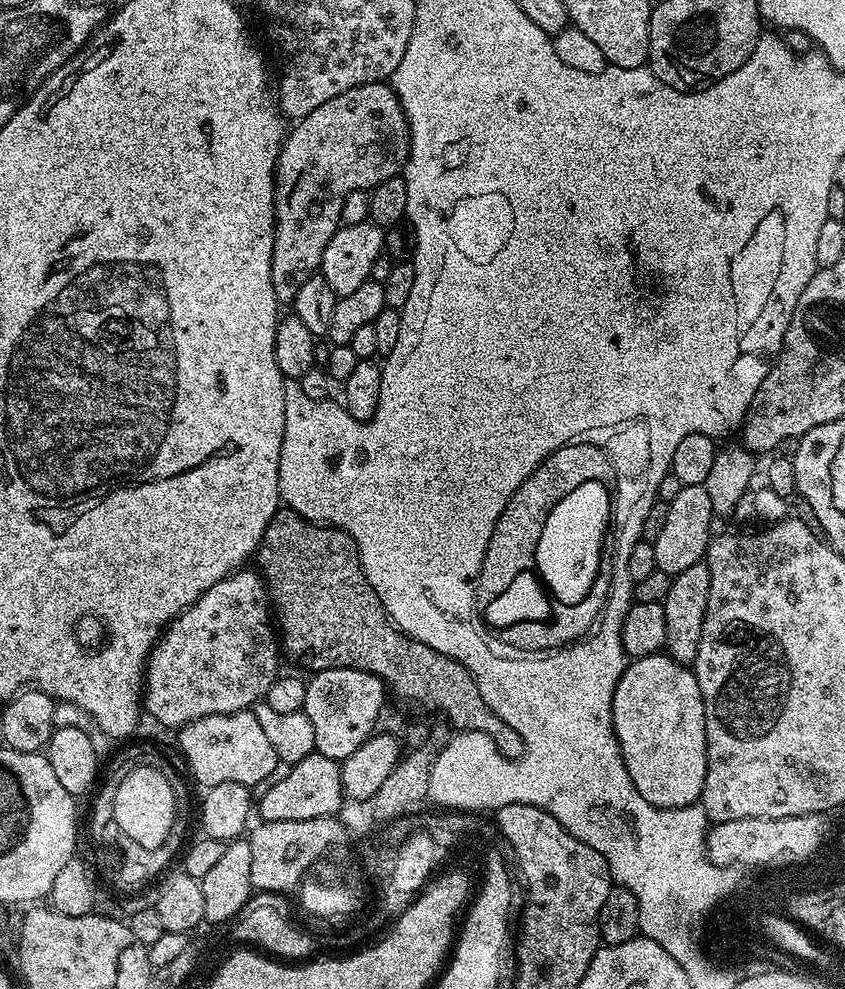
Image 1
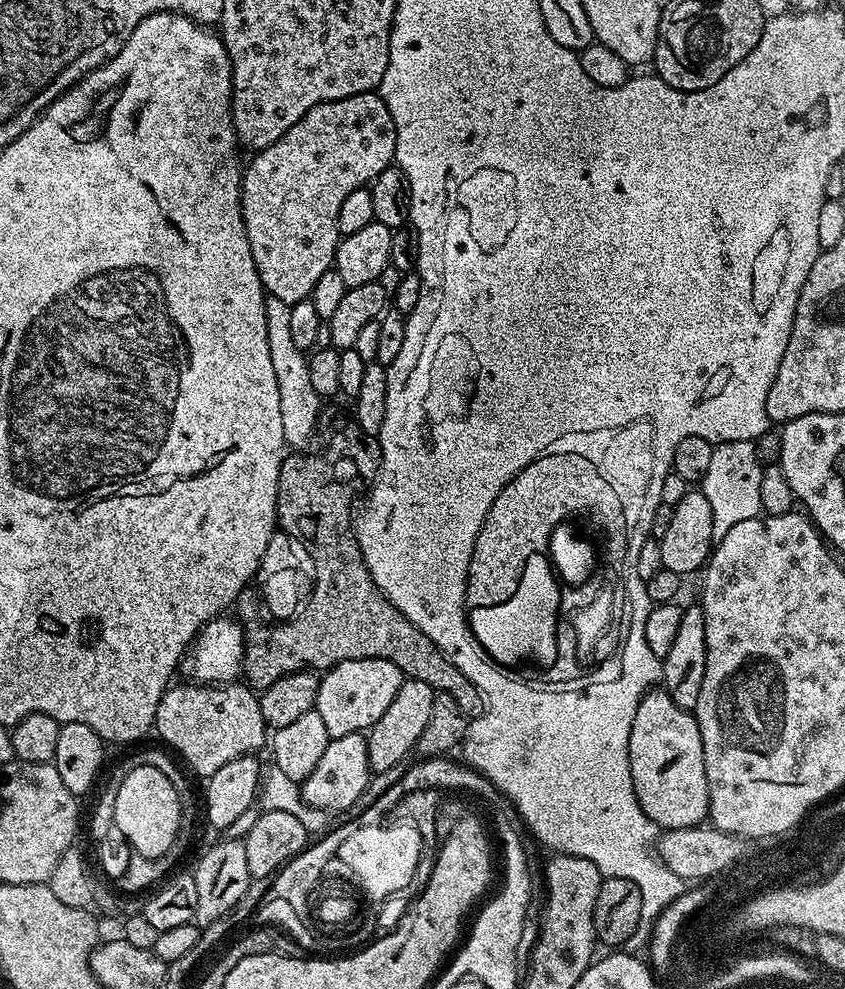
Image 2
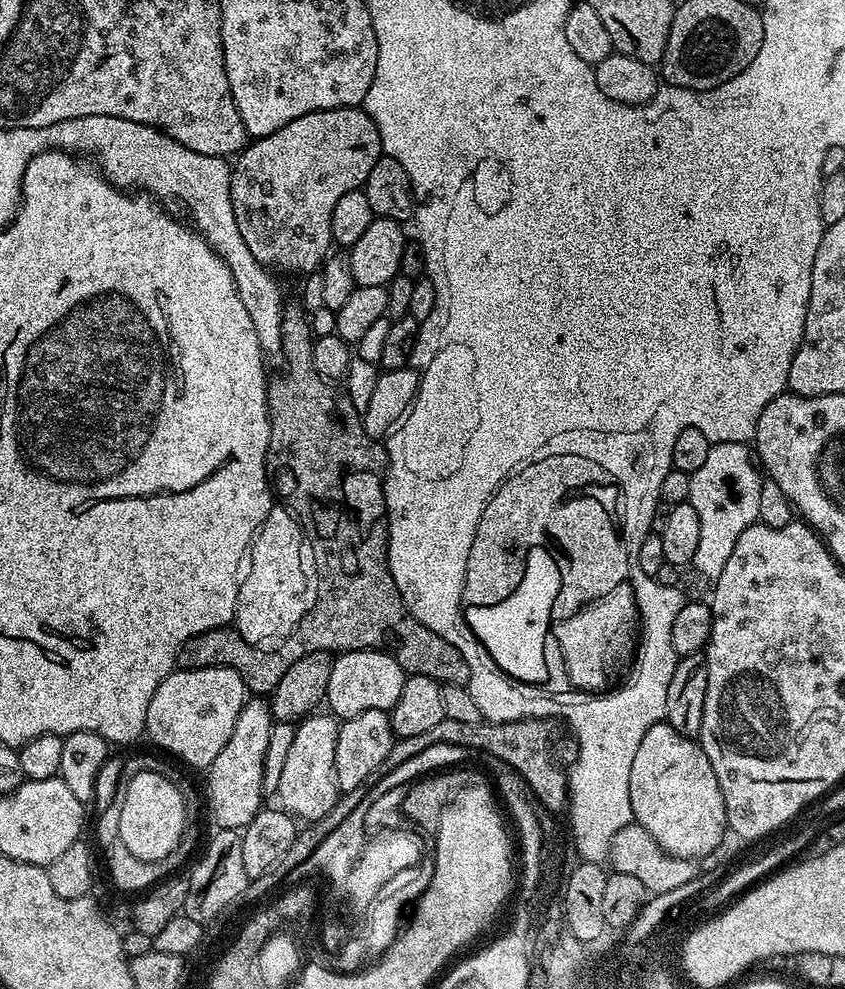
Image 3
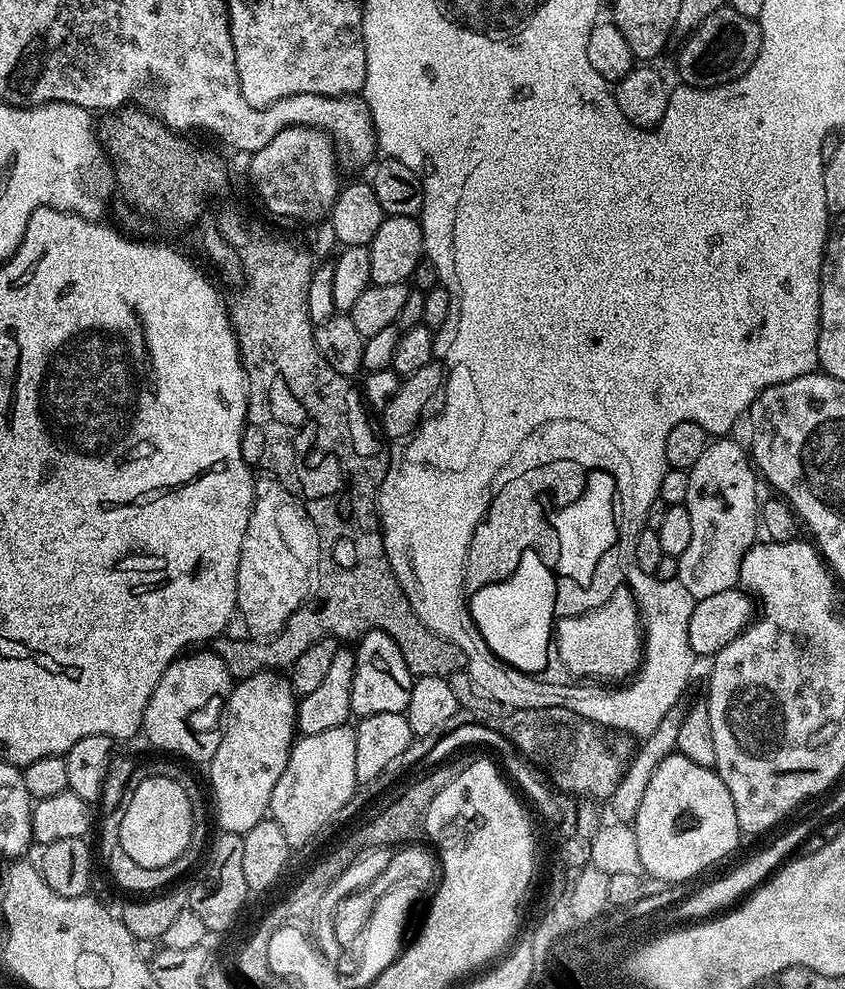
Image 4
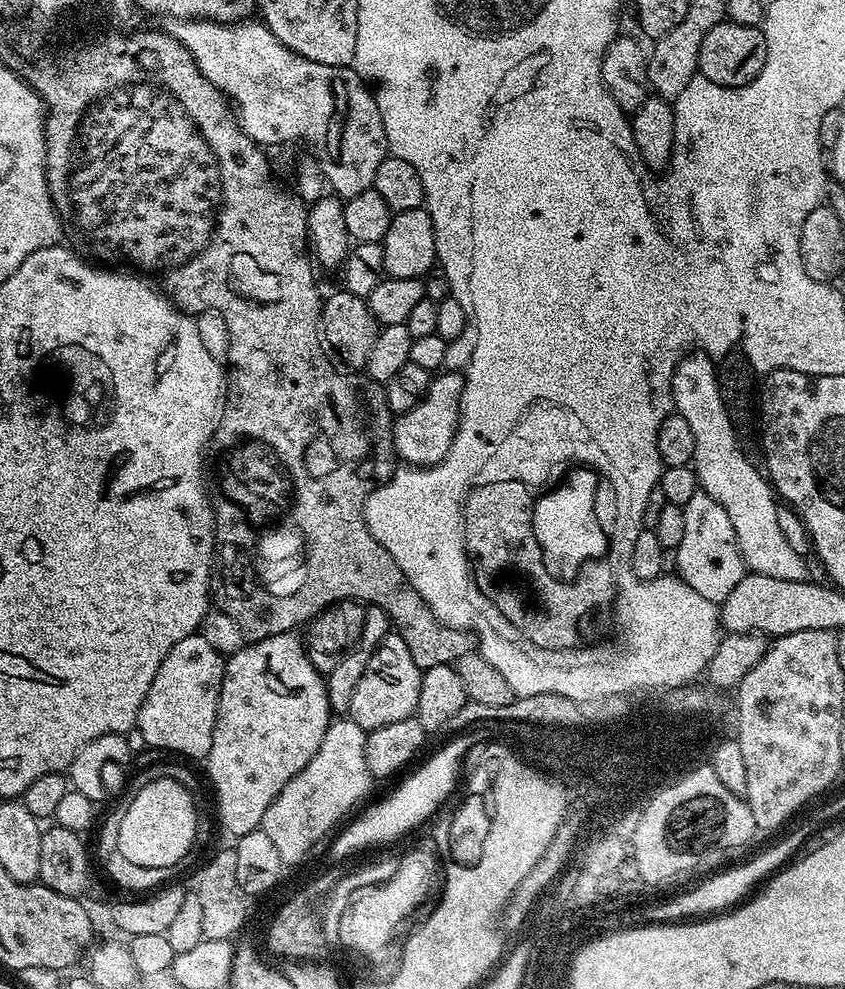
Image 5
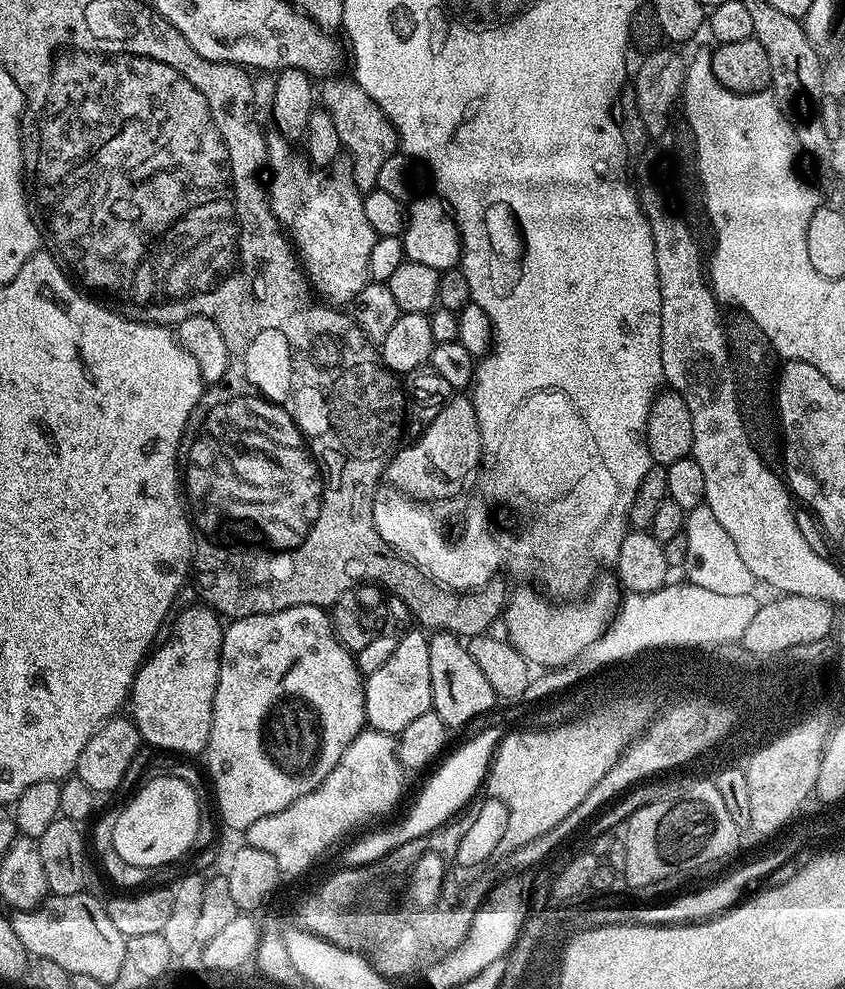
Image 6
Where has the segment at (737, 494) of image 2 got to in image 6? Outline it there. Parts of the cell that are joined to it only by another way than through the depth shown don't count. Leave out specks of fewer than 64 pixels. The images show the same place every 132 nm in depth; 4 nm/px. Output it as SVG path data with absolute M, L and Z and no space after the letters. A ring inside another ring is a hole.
M699 504L694 511L687 513L683 540L687 583L702 586L702 590L710 590L713 594L749 594L753 591L752 587L757 587L754 574L750 574L746 562L742 562L730 534L726 534L726 529L719 524L718 518L714 518L714 510L710 510L707 504Z

